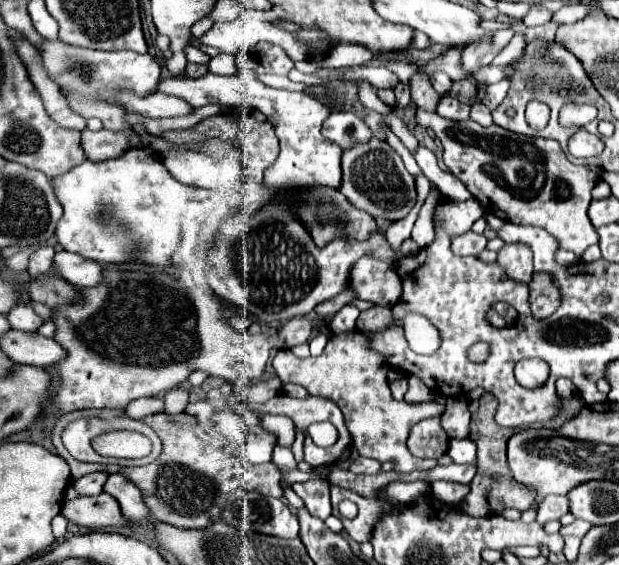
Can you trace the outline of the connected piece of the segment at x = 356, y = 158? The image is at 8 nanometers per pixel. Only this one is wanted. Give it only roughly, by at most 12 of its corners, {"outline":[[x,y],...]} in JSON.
{"outline":[[378,137],[342,155],[342,187],[376,219],[404,219],[414,177]]}

